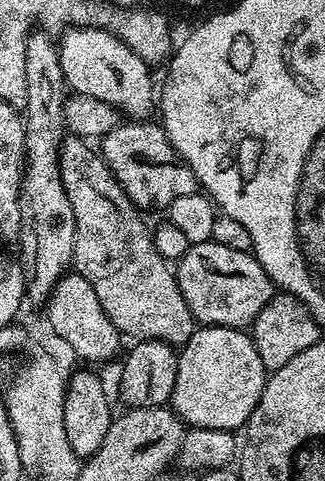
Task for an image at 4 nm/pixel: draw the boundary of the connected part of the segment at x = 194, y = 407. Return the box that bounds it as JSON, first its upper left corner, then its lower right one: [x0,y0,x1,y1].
[170,326,266,431]

